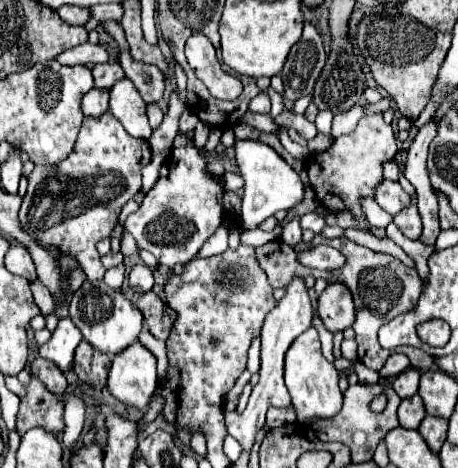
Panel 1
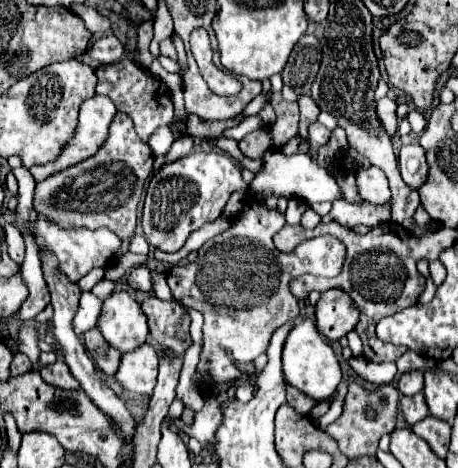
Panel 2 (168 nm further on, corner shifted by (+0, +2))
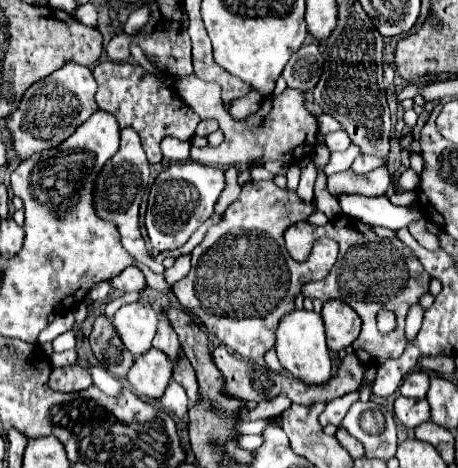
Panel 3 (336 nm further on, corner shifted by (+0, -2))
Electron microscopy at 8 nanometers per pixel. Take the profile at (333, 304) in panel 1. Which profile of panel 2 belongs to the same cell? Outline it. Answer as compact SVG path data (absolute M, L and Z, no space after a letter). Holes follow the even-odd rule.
M333 288L321 294L315 316L317 328L327 340L341 340L355 328L359 320L359 308L353 304L349 294Z

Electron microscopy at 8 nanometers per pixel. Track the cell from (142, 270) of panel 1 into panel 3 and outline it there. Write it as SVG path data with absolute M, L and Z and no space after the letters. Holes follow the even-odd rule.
M137 266L125 268L119 276L115 276L111 280L111 286L121 290L121 292L143 292L147 288L145 276L143 276L143 272Z

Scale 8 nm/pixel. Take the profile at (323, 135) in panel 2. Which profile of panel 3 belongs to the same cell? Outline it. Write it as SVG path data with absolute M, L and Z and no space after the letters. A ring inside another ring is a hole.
M337 130L337 132L331 132L325 136L325 144L329 150L347 150L351 140L345 130Z

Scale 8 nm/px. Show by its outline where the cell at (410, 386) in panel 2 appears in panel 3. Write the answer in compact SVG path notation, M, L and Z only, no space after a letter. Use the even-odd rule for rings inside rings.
M413 370L401 384L399 392L407 398L425 398L429 388L429 376L423 370Z

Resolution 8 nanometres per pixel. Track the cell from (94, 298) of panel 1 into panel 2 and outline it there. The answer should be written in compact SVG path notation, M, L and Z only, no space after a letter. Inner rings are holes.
M113 292L103 302L103 312L97 322L105 340L121 352L129 352L147 342L149 326L139 302L129 292Z

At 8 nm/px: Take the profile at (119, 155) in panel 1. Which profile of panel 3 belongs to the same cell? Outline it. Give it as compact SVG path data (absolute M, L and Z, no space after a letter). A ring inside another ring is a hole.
M123 128L121 146L119 146L117 154L105 162L103 170L97 176L95 190L93 190L93 206L101 220L113 222L117 226L121 240L123 240L123 248L139 264L147 265L156 274L163 274L165 267L149 256L149 252L143 244L143 238L141 238L141 230L139 230L139 204L141 204L141 196L143 196L143 184L147 184L147 180L149 180L149 162L141 148L139 134L133 132L133 128Z

